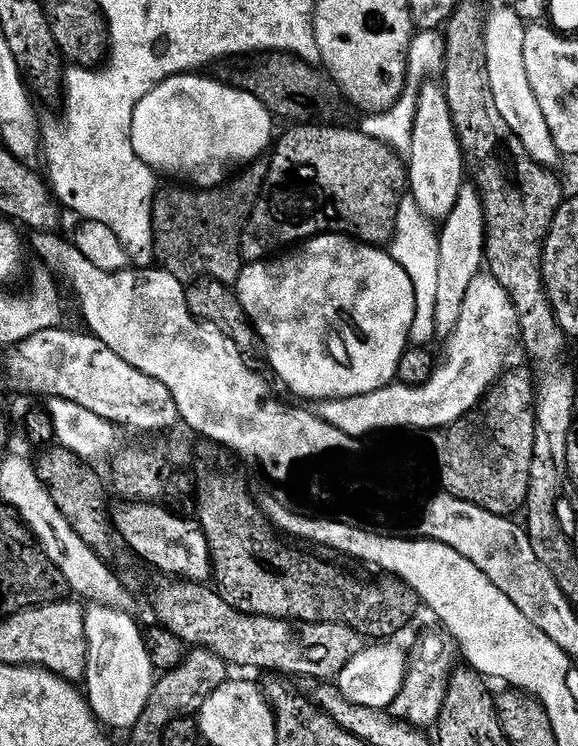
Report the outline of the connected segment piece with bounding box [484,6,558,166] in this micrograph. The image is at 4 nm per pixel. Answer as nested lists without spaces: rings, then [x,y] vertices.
[[[510,6],[504,8],[496,8],[487,13],[484,18],[484,53],[486,54],[486,62],[484,69],[490,78],[490,94],[494,94],[494,106],[498,106],[498,114],[502,114],[502,118],[506,121],[506,126],[510,126],[510,130],[514,130],[514,134],[518,134],[518,142],[522,142],[522,146],[526,146],[526,154],[530,154],[530,158],[534,158],[540,164],[552,166],[558,157],[558,149],[552,140],[550,130],[546,126],[546,118],[542,114],[542,110],[536,101],[534,90],[530,86],[530,78],[526,78],[526,65],[522,58],[522,38],[524,37],[525,21],[518,18],[518,14]]]

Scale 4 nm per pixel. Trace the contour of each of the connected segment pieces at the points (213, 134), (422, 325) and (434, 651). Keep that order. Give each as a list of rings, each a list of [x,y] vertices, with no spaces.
[[[188,74],[168,76],[164,80],[158,81],[156,85],[136,103],[136,114],[130,122],[130,142],[134,146],[134,154],[138,154],[138,158],[142,158],[142,162],[146,162],[153,173],[161,174],[160,172],[165,172],[168,176],[177,176],[177,178],[180,179],[177,181],[187,182],[189,185],[198,188],[215,188],[217,184],[223,184],[225,180],[229,179],[230,173],[233,170],[250,164],[254,158],[259,157],[261,153],[263,153],[260,151],[262,151],[264,147],[264,151],[269,147],[270,141],[274,136],[274,131],[272,132],[274,117],[272,113],[266,110],[266,106],[262,106],[262,102],[258,102],[258,98],[254,98],[254,94],[243,92],[237,88],[231,88],[228,84],[220,83],[219,80],[213,78],[211,75],[208,76],[198,77],[193,84],[190,78],[191,75]]]
[[[411,195],[401,196],[390,251],[394,262],[398,262],[398,266],[402,266],[406,274],[410,274],[414,286],[414,322],[410,322],[408,339],[416,346],[431,345],[430,342],[433,342],[435,337],[434,301],[437,291],[438,244],[437,229],[433,221],[424,216]]]
[[[439,631],[437,632],[422,633],[413,642],[412,649],[410,647],[407,649],[404,684],[390,705],[391,715],[402,718],[413,728],[421,730],[427,729],[427,724],[428,727],[435,725],[438,714],[442,710],[444,685],[448,683],[448,677],[454,667],[454,661],[452,661],[453,645]]]

